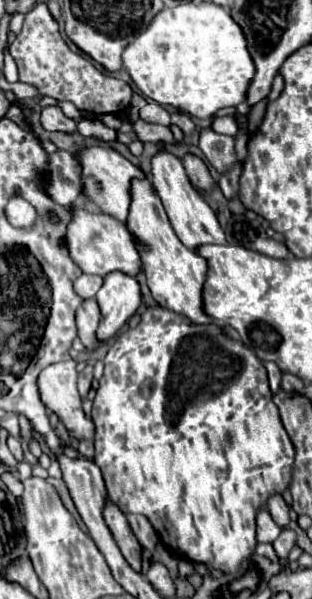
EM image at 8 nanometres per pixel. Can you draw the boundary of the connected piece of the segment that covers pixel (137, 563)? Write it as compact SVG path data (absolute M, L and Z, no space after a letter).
M107 500L103 516L105 516L105 522L107 522L117 546L121 548L127 564L135 572L141 572L141 546L139 546L139 540L135 538L133 530L129 528L129 522L127 522L125 514L111 500Z

